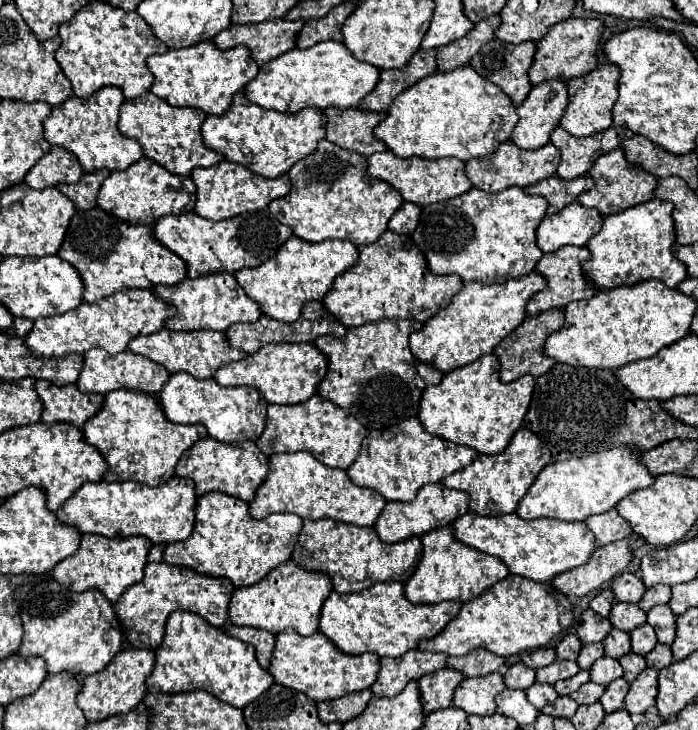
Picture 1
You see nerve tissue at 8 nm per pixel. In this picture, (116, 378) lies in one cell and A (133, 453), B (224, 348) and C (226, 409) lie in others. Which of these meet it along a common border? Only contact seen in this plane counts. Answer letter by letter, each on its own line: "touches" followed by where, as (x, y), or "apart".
A: touches (131, 390)
B: touches (150, 359)
C: touches (164, 383)

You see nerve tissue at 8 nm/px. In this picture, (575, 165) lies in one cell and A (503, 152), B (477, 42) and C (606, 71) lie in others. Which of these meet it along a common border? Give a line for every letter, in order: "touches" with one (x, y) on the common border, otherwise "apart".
A: touches (559, 153)
B: apart
C: touches (568, 131)

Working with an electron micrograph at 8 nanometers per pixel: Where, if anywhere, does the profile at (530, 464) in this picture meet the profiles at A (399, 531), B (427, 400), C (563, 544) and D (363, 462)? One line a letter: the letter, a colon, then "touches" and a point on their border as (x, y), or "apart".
A: touches (461, 491)
B: touches (505, 448)
C: touches (491, 515)
D: touches (462, 467)

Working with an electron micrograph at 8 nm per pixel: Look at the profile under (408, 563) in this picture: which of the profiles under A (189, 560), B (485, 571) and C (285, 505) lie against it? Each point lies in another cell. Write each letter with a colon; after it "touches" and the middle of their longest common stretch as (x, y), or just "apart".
A: touches (296, 539)
B: touches (418, 559)
C: touches (339, 521)

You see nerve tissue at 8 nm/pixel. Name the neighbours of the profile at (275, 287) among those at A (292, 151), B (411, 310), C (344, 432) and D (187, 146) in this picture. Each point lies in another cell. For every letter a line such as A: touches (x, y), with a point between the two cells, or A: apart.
A: apart
B: touches (342, 273)
C: apart
D: apart

